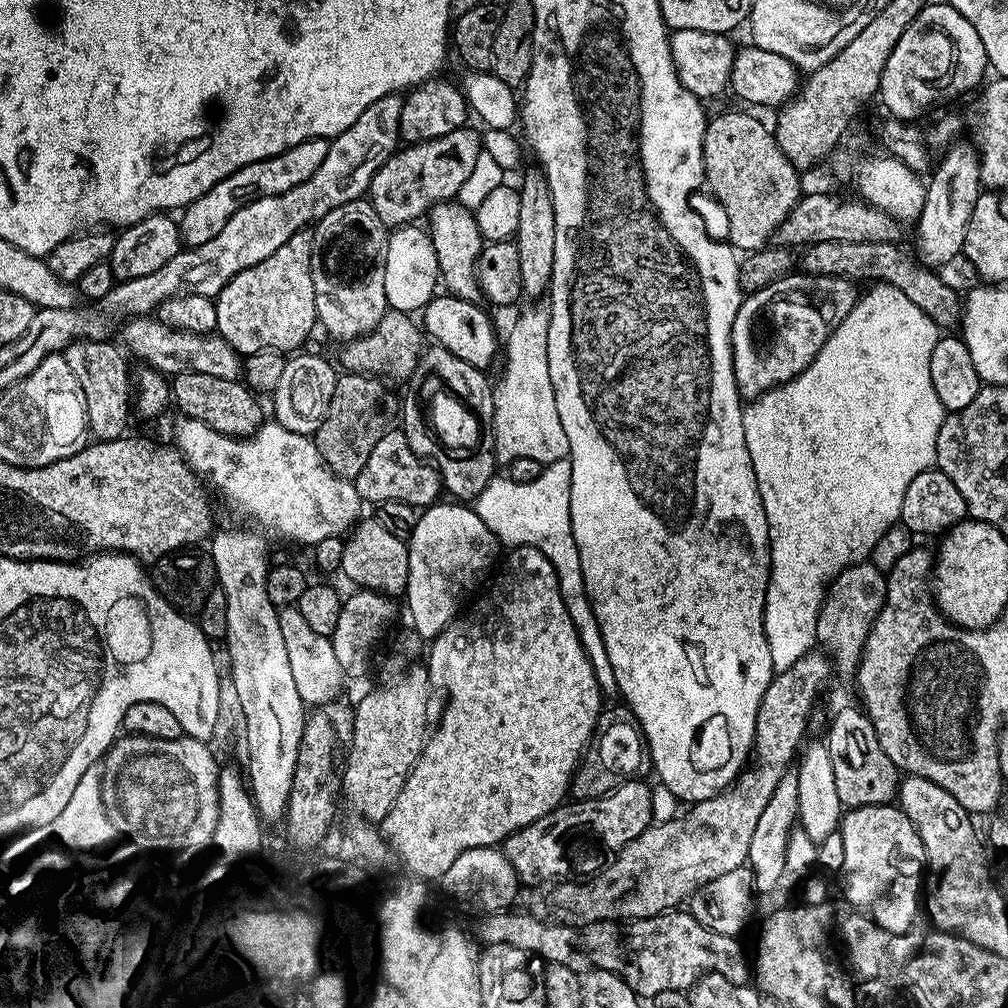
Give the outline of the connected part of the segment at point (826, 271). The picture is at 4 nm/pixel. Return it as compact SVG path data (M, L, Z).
M818 242L807 245L804 256L803 271L810 276L842 276L845 280L861 282L879 282L898 286L922 310L922 314L929 316L941 330L952 330L962 320L962 296L961 293L950 290L946 282L933 269L926 264L921 264L915 255L906 253L900 249L899 243L871 244L870 242Z

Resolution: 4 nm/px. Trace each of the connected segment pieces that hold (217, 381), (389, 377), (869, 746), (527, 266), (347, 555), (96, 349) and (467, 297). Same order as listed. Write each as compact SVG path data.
M178 372L170 384L170 396L174 404L184 411L181 413L195 414L199 419L205 420L211 428L227 436L252 436L266 420L263 406L256 401L259 399L252 389L240 380L214 378L214 374Z
M389 310L383 318L374 326L372 332L362 337L349 340L343 345L340 352L339 367L345 373L362 372L365 376L383 378L385 381L400 380L407 382L414 374L414 370L420 361L420 355L426 347L426 336L421 325L412 321L413 317L406 312Z
M856 708L842 709L833 718L826 737L831 765L834 766L835 789L845 809L887 804L898 792L897 766L890 762L886 750L882 750L868 713Z
M543 171L528 172L518 184L518 230L514 242L518 246L518 266L522 273L521 293L543 297L549 291L554 270L554 198Z
M375 517L361 519L345 539L339 571L356 584L355 587L399 597L405 593L409 574L407 541L388 533Z
M107 339L76 340L62 353L66 366L70 366L74 378L78 378L78 386L82 386L82 394L86 394L88 430L97 441L119 440L127 433L124 431L128 428L130 401L134 396L130 376L128 380L128 364L124 361L125 353L108 343Z
M456 200L440 201L428 213L428 233L438 258L441 283L449 295L464 301L479 303L482 298L476 278L476 262L484 245L484 237L477 225L475 215Z

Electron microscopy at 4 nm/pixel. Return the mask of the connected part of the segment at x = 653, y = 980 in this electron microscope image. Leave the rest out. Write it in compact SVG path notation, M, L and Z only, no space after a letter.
M509 910L506 912L489 913L485 915L478 928L477 937L485 945L492 944L497 948L510 947L535 952L537 956L550 964L565 964L577 970L612 971L626 979L633 990L641 997L651 998L657 996L662 990L688 990L692 985L708 972L718 972L730 978L738 986L751 981L754 968L750 963L750 956L744 953L744 948L737 937L718 934L713 928L708 927L703 919L695 920L688 910L667 912L665 916L655 916L645 920L634 920L628 923L609 922L607 924L592 924L589 928L566 926L556 921L536 918L530 914Z

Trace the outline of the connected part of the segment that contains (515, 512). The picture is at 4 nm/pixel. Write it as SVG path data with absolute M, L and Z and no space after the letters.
M569 459L545 465L538 476L528 483L514 482L507 475L497 474L486 484L473 503L474 511L495 534L497 541L508 548L528 545L545 554L558 574L558 586L562 602L572 619L574 630L588 655L594 678L605 697L617 695L614 670L610 670L610 658L606 658L606 642L598 630L594 610L584 589L577 543L574 542L570 522L570 478L573 466Z

